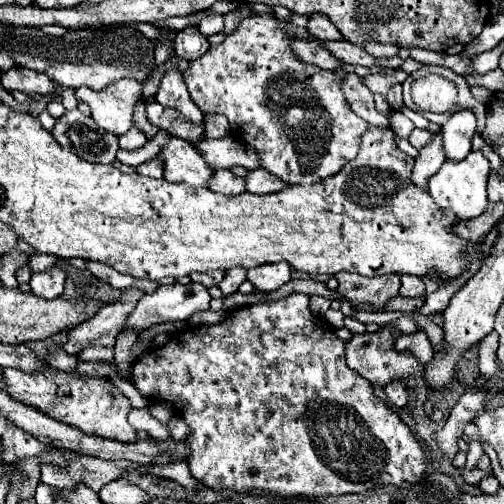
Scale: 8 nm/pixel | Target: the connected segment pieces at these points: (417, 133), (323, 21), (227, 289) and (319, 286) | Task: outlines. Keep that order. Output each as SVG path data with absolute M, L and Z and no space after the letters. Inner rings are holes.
M413 130L411 132L411 136L409 136L409 142L417 148L417 150L421 150L421 148L425 148L425 144L429 144L429 140L433 140L433 132L429 132L429 130Z
M311 16L307 30L319 40L343 40L341 32L337 32L337 28L325 16Z
M231 268L229 272L225 272L225 278L221 280L219 288L223 292L223 296L229 296L229 294L235 294L237 288L241 286L241 282L245 282L245 270L243 268Z
M309 278L309 280L289 280L285 286L281 286L277 292L269 292L269 294L265 294L269 300L279 300L279 298L285 298L285 296L289 296L289 294L293 294L293 292L301 292L301 294L307 294L307 296L313 296L313 294L317 294L317 296L325 296L325 298L329 298L329 300L343 300L337 292L331 292L323 282L317 282L317 280L313 280L313 278Z

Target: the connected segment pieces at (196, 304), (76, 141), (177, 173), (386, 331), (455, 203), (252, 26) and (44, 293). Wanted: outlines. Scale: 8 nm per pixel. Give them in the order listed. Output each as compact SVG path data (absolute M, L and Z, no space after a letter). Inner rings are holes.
M173 284L159 286L153 294L145 294L135 310L127 316L123 330L145 332L151 326L163 322L183 322L195 312L203 312L209 308L211 296L201 284Z
M77 108L65 110L65 114L57 118L51 134L61 148L67 148L93 164L111 164L119 150L117 136L103 130L91 116L85 116Z
M171 138L159 156L165 160L165 180L169 182L185 182L193 188L199 188L207 186L213 178L215 170L187 140Z
M393 324L382 325L379 332L365 334L355 334L347 342L347 364L355 372L359 372L363 378L367 378L371 384L385 386L391 380L401 380L407 376L421 376L423 374L423 364L419 364L409 352L397 352L393 350L393 342L399 334L399 330Z
M469 152L469 156L463 162L445 162L441 170L431 176L429 180L429 194L435 200L435 204L449 212L449 216L457 220L471 220L475 216L481 216L485 212L489 200L487 200L487 180L489 180L489 160L481 152Z
M259 14L245 18L221 44L211 44L201 58L189 62L189 68L183 72L183 82L189 88L191 100L203 114L215 112L227 116L233 136L237 134L239 140L243 138L243 142L257 150L261 168L269 170L287 184L317 184L337 174L349 160L355 158L359 138L369 124L349 110L341 92L341 78L335 76L335 72L301 62L289 50L291 36L279 28L279 24L287 22Z
M51 266L49 270L43 270L43 272L33 272L31 280L29 280L29 286L31 286L31 292L35 296L41 296L41 298L57 298L63 294L63 284L65 284L65 270L61 266Z

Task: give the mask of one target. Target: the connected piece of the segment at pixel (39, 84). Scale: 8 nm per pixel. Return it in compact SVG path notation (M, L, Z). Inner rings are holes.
M11 68L1 76L1 84L5 90L21 90L25 94L51 94L57 86L49 76L41 76L27 68Z

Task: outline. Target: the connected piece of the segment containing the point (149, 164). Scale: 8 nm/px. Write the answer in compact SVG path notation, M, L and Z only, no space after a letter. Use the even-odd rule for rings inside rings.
M159 156L151 158L151 160L143 162L143 164L139 164L137 172L145 174L145 176L151 176L151 178L163 178L163 160Z

